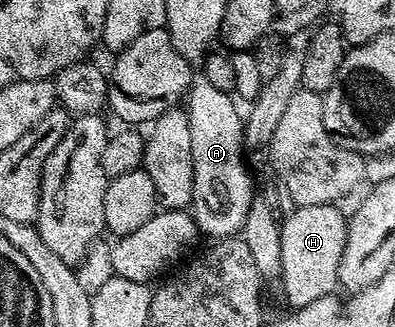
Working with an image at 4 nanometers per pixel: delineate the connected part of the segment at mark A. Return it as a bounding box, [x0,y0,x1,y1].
[186,71,256,239]

